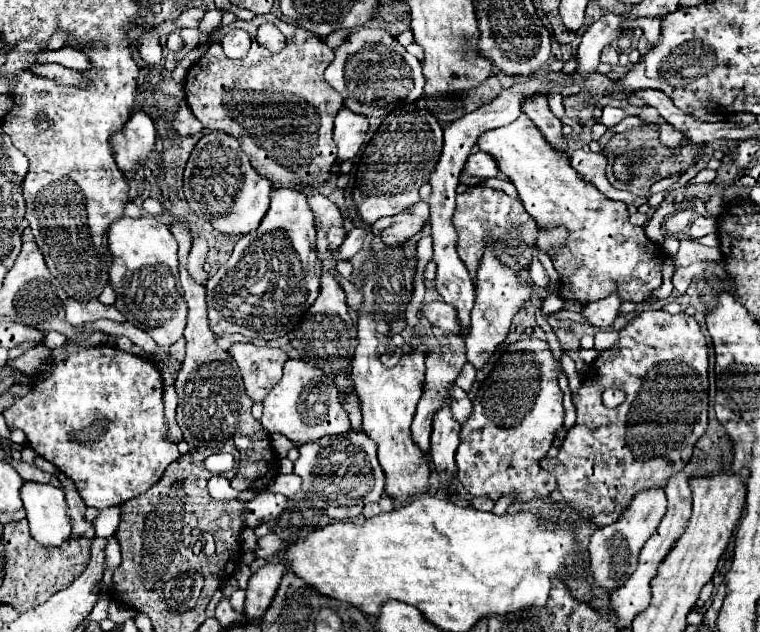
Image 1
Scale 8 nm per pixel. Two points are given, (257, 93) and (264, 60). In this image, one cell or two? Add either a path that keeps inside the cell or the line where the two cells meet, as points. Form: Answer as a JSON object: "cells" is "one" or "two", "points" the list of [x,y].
{"cells":"one","points":[[265,95]]}

